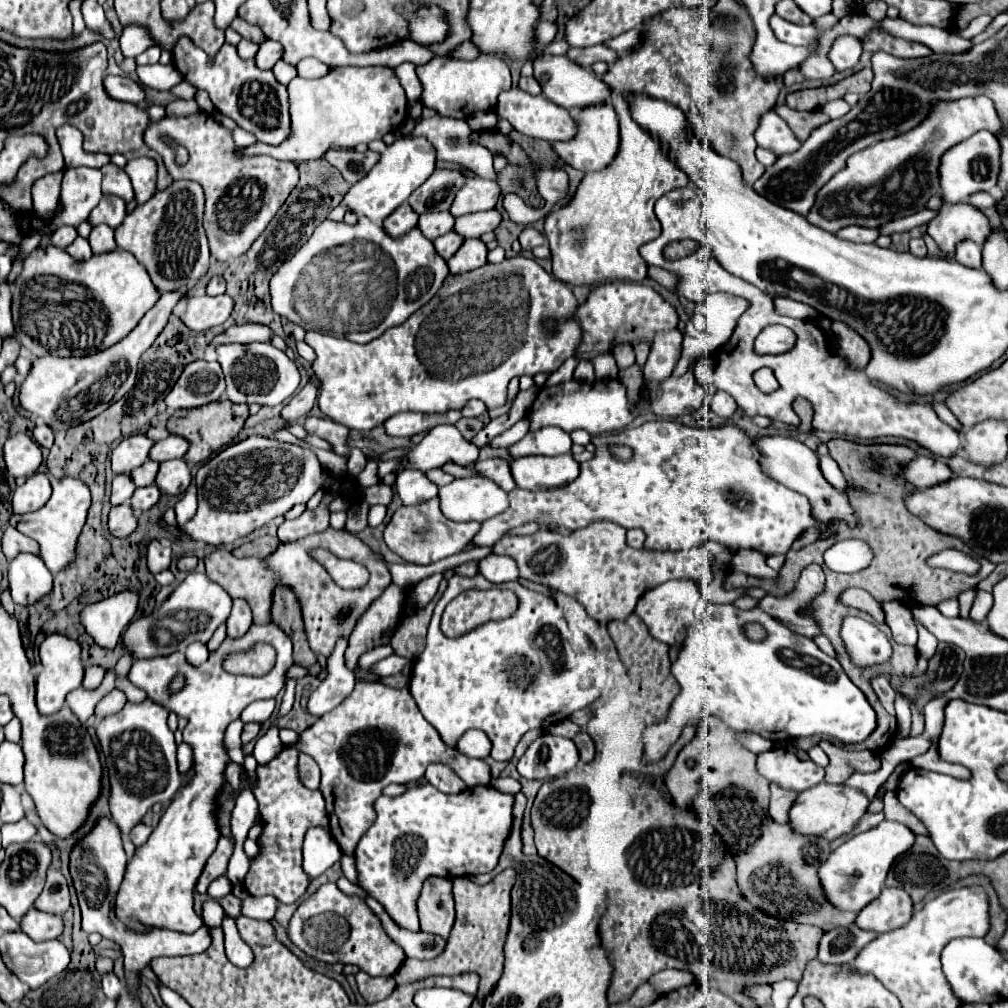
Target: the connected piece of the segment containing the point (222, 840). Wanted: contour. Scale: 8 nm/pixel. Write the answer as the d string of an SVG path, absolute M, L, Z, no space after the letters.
M224 836L219 838L215 851L211 854L209 862L205 864L203 874L199 876L199 882L197 882L197 892L199 894L205 894L207 888L209 888L209 884L215 878L219 878L219 876L223 876L227 872L227 862L229 862L229 858L233 854L234 846L234 838Z

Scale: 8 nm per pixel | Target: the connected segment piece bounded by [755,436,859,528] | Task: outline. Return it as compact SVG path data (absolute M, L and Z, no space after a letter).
M765 436L765 438L755 438L755 444L757 444L759 452L761 452L763 472L767 476L771 476L773 480L781 482L783 486L807 496L817 520L821 520L821 522L843 520L849 528L859 526L859 520L855 516L855 508L851 508L851 502L849 502L847 494L843 490L833 488L825 480L825 476L819 470L817 454L813 450L809 450L803 442L793 440L793 438L785 438L785 436Z

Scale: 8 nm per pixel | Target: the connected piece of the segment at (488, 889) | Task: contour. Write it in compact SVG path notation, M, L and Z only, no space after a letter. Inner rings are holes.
M512 868L503 870L497 874L489 884L479 886L471 882L469 878L455 878L453 880L453 894L455 894L455 910L457 910L457 920L451 930L451 936L447 940L447 948L443 954L439 954L433 960L405 960L401 968L395 972L395 982L397 986L409 984L413 980L423 980L429 976L455 976L463 972L475 972L479 974L479 992L477 998L479 1002L495 988L497 980L501 978L503 970L503 944L505 944L505 934L509 928L509 894L515 883L516 872ZM479 908L481 912L475 912Z

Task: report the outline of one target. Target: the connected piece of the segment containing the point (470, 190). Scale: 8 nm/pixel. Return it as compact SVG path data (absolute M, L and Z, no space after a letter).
M467 178L467 184L457 192L449 212L457 218L469 212L483 212L495 208L497 200L501 196L501 190L495 180L483 180L483 178Z

